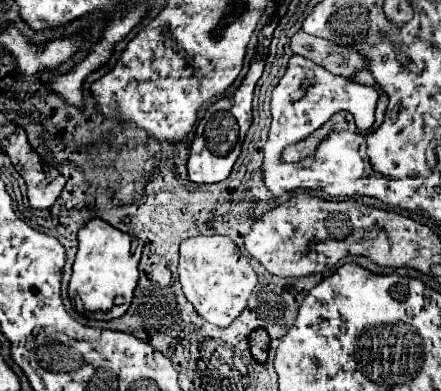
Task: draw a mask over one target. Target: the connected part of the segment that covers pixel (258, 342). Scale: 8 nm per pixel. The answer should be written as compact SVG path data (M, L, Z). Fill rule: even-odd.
M258 328L250 334L250 352L258 362L266 362L268 358L268 348L270 348L270 336L266 330Z

